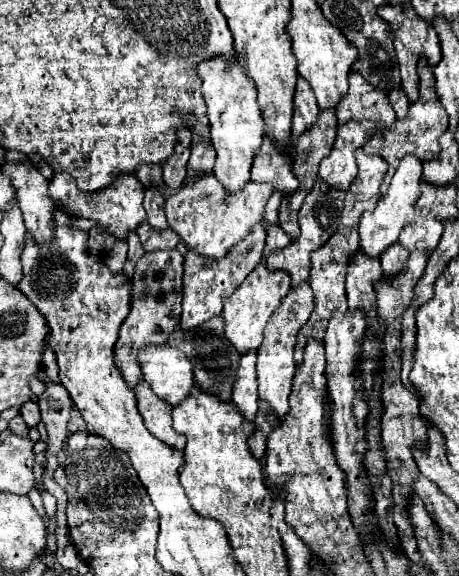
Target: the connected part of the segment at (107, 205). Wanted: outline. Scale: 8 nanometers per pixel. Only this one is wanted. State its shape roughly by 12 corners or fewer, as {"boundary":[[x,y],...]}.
{"boundary":[[54,173],[50,197],[66,211],[126,237],[144,219],[136,175],[84,193]]}

